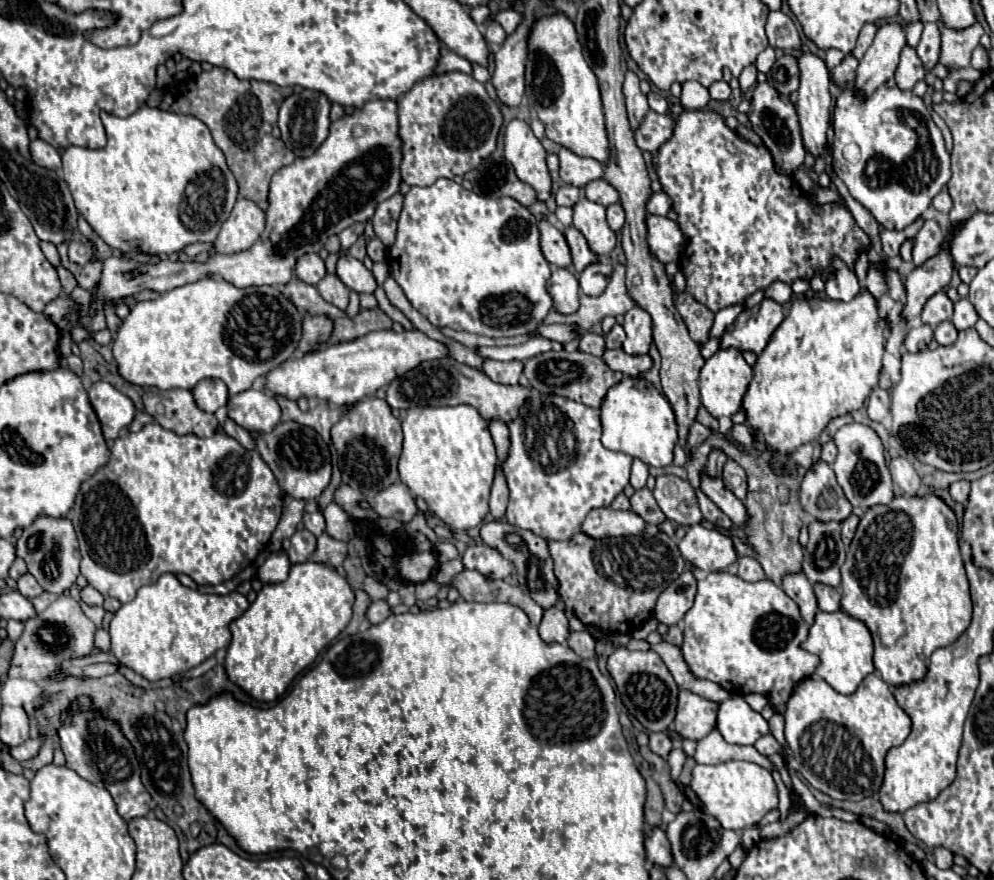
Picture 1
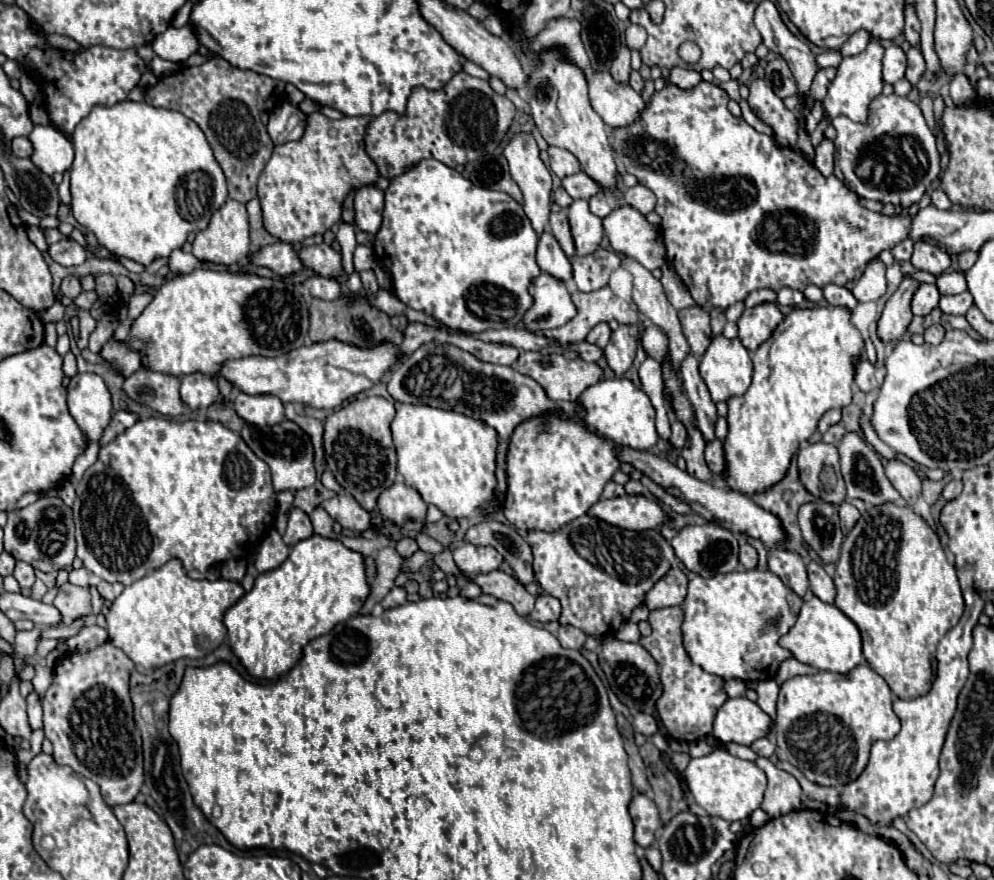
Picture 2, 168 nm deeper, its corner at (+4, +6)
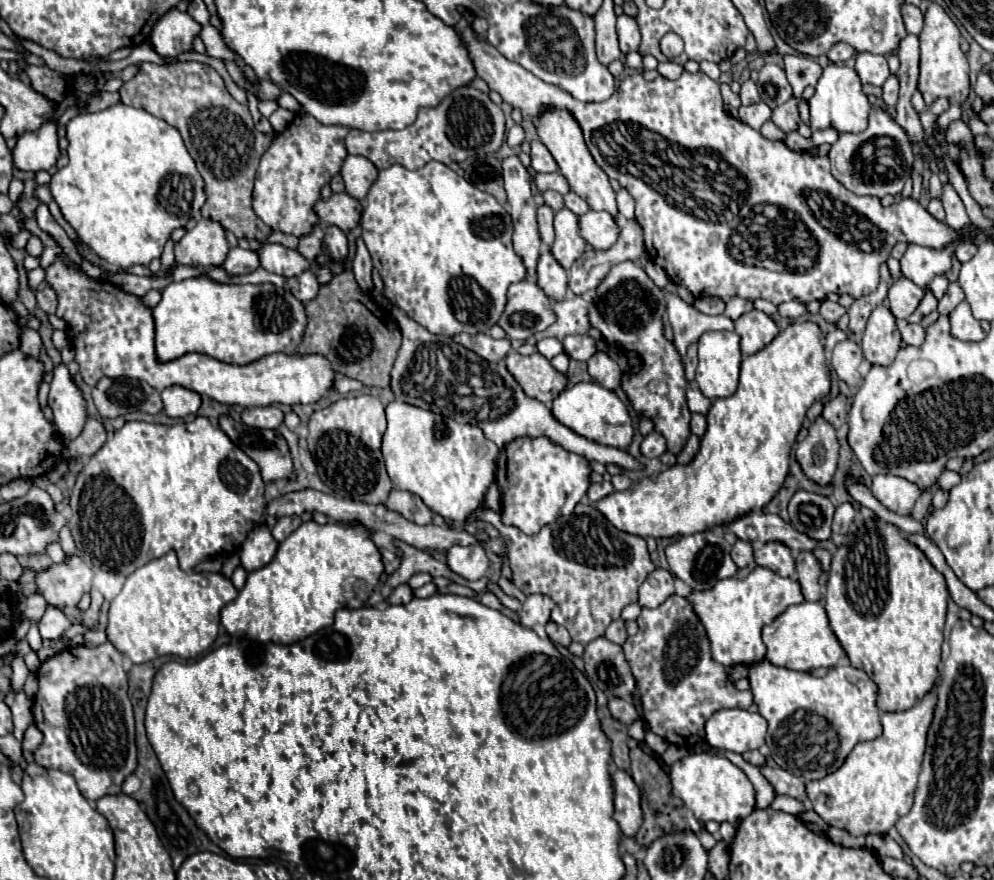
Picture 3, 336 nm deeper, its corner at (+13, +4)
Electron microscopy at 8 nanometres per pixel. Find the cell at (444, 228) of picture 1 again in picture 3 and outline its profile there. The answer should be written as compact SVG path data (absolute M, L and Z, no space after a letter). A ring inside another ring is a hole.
M430 160L418 170L394 164L378 172L366 196L362 238L374 268L378 268L382 276L386 296L432 334L488 332L498 324L506 308L508 286L526 276L526 266L512 246L512 218L506 208L500 206L494 196L468 184L462 176L436 160Z

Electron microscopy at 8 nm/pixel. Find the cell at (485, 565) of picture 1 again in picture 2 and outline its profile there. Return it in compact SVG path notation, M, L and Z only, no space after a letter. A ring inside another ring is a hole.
M469 542L459 544L453 550L453 558L457 568L469 576L493 572L503 562L503 556L493 546L473 546Z

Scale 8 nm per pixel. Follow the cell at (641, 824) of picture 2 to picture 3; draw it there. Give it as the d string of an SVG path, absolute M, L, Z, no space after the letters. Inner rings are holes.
M622 770L612 772L612 782L614 782L614 820L620 824L622 836L634 838L644 820L644 812L640 806L640 790L634 784L632 776Z

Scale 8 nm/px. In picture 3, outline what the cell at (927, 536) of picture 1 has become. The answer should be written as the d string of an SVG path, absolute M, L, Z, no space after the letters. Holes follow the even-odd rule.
M868 518L864 520L862 526L854 528L854 532L850 532L844 540L842 546L838 546L836 554L832 556L832 566L828 572L828 582L826 582L826 596L828 596L828 618L830 618L830 626L836 634L836 638L840 640L842 648L846 650L850 662L854 668L862 668L876 684L878 684L878 706L880 710L886 712L898 712L898 710L908 710L912 708L916 702L920 702L924 698L924 694L928 690L932 690L936 678L938 678L938 664L940 664L940 650L942 650L942 642L944 642L944 620L946 620L946 606L948 606L948 586L944 576L932 566L932 562L928 562L926 554L912 544L906 536L902 536L902 530L896 524L890 522L882 522L880 518Z

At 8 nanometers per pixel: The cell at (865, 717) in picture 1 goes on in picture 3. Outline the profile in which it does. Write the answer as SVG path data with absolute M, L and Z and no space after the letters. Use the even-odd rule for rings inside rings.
M762 660L756 666L750 666L748 680L750 680L752 694L756 694L754 702L758 706L758 712L768 722L766 746L770 748L770 756L780 768L804 778L804 782L820 780L836 772L846 762L848 754L858 742L874 740L882 734L880 708L876 704L878 686L870 680L870 676L864 670L858 670L854 666L838 666L838 668L830 668L826 676L816 678L812 674L780 668L770 664L768 660Z

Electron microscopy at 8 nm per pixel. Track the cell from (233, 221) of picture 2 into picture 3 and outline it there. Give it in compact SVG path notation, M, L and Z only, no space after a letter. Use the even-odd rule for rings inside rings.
M202 218L190 232L186 232L174 250L178 264L222 266L230 250L226 228L216 220Z

